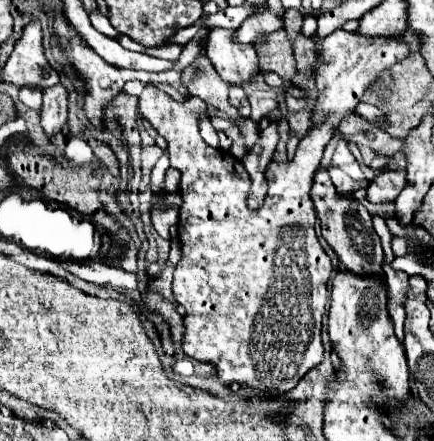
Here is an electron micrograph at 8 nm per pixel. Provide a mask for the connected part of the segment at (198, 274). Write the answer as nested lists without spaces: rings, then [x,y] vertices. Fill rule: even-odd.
[[[336,29],[334,33],[326,35],[324,39],[318,37],[316,33],[310,35],[310,39],[316,43],[318,47],[318,69],[314,71],[314,81],[316,81],[316,89],[318,89],[318,99],[316,99],[316,105],[312,109],[312,125],[308,129],[308,133],[304,135],[304,139],[300,139],[300,145],[296,149],[296,155],[290,159],[290,161],[270,161],[270,165],[266,167],[266,181],[268,181],[268,195],[266,195],[266,203],[258,209],[258,211],[250,211],[246,207],[246,193],[248,193],[248,173],[244,169],[244,165],[232,157],[230,153],[222,151],[222,149],[214,149],[210,147],[202,135],[200,135],[200,119],[202,117],[208,117],[206,113],[206,103],[198,97],[190,97],[186,101],[174,101],[168,93],[164,93],[162,89],[154,87],[154,85],[146,85],[144,91],[140,93],[140,111],[144,113],[144,117],[156,127],[156,131],[168,141],[168,153],[170,153],[170,165],[172,167],[180,167],[182,171],[182,181],[180,181],[180,193],[182,193],[182,207],[180,207],[180,221],[178,221],[178,239],[182,243],[182,259],[180,263],[176,265],[174,269],[174,283],[172,283],[172,293],[174,293],[174,299],[178,301],[180,309],[184,309],[184,317],[186,317],[186,335],[182,339],[182,351],[192,357],[192,359],[198,359],[198,361],[208,361],[212,365],[218,365],[218,377],[222,383],[230,385],[230,383],[240,383],[240,385],[248,385],[254,389],[256,395],[264,395],[264,397],[276,397],[276,395],[284,395],[288,393],[292,387],[296,387],[298,379],[308,373],[312,367],[316,367],[320,361],[322,361],[322,355],[324,355],[324,347],[322,347],[322,339],[320,339],[320,329],[322,329],[322,317],[324,317],[324,311],[326,311],[326,301],[328,301],[328,281],[332,279],[332,263],[330,263],[330,257],[326,255],[324,247],[320,245],[318,237],[316,237],[316,211],[314,211],[314,205],[310,201],[310,185],[312,185],[312,179],[314,179],[314,173],[316,169],[320,167],[320,159],[322,159],[322,153],[324,153],[324,147],[330,143],[332,135],[336,133],[338,125],[342,119],[350,117],[354,113],[354,109],[358,107],[360,103],[360,97],[364,95],[366,87],[376,81],[382,71],[386,71],[390,65],[402,61],[406,55],[408,55],[408,45],[402,41],[402,39],[386,39],[386,37],[360,37],[356,33],[346,33],[344,29]],[[292,309],[294,313],[294,337],[290,337],[288,341],[278,341],[278,339],[284,339],[284,315],[288,315]]]

